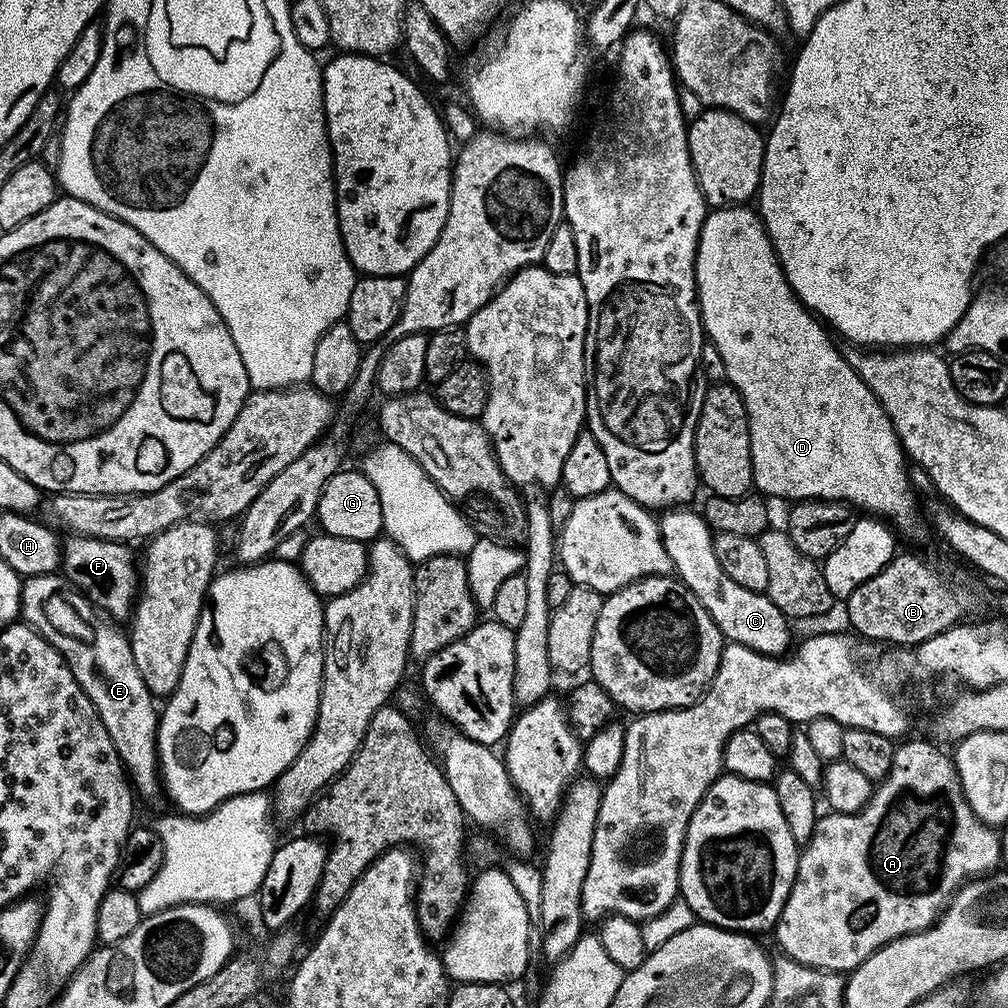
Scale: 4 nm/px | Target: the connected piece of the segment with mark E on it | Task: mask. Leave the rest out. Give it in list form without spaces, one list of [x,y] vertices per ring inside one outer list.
[[[56,572],[30,576],[21,583],[20,610],[29,628],[64,653],[74,678],[94,702],[133,789],[148,800],[161,795],[160,755],[156,752],[158,704],[146,682],[142,682],[142,674],[138,674],[132,642],[125,629],[123,632],[123,627],[101,615],[67,576]]]

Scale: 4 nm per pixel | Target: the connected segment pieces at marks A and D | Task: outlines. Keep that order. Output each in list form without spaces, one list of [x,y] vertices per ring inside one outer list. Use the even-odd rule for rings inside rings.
[[[912,740],[909,744],[900,744],[894,754],[894,762],[890,774],[885,780],[875,785],[870,802],[860,812],[842,814],[829,811],[828,816],[821,815],[816,822],[816,829],[808,843],[803,845],[796,862],[796,881],[786,898],[786,906],[782,906],[782,914],[778,918],[774,935],[780,943],[780,952],[794,962],[805,964],[806,967],[820,968],[822,971],[847,974],[853,972],[858,965],[866,962],[866,958],[877,948],[886,946],[899,936],[909,936],[921,932],[936,923],[941,912],[948,907],[957,888],[973,878],[979,878],[993,870],[999,869],[1002,863],[1000,855],[1000,834],[993,825],[983,824],[970,810],[970,802],[966,802],[956,766],[951,755],[948,756],[935,743],[927,744],[924,740]]]
[[[720,206],[715,210],[709,211],[708,217],[704,220],[704,228],[700,232],[700,245],[696,248],[696,295],[700,302],[700,319],[704,321],[704,330],[707,339],[718,350],[718,354],[722,354],[722,362],[724,363],[724,374],[727,383],[732,384],[740,391],[742,398],[744,399],[744,405],[748,411],[748,425],[750,426],[750,442],[752,443],[752,482],[753,485],[765,497],[771,498],[771,496],[781,496],[782,499],[788,500],[787,502],[799,502],[802,500],[842,500],[845,504],[851,506],[853,509],[859,510],[861,513],[871,514],[876,518],[883,518],[889,525],[900,528],[912,528],[916,524],[916,496],[917,493],[913,491],[914,485],[910,479],[910,468],[906,463],[906,457],[904,455],[904,447],[900,445],[900,439],[898,434],[894,430],[894,426],[890,422],[890,418],[886,414],[886,410],[882,410],[882,406],[878,402],[878,398],[870,390],[870,386],[866,386],[866,382],[862,382],[862,378],[855,370],[852,369],[846,361],[844,361],[844,353],[838,347],[828,341],[829,333],[826,331],[825,325],[821,323],[817,317],[813,316],[807,308],[801,304],[800,299],[792,293],[792,288],[788,285],[788,279],[784,277],[784,268],[780,264],[780,260],[776,257],[776,248],[772,244],[772,239],[768,236],[768,232],[764,228],[764,221],[760,219],[759,215],[755,211],[751,212],[751,207],[748,206]]]

